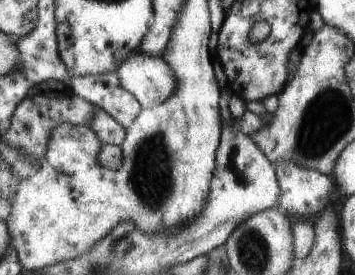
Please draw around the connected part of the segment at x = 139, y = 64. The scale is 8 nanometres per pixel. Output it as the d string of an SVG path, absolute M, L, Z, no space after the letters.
M132 53L114 73L143 109L155 108L170 99L177 86L177 77L162 58L139 53Z

